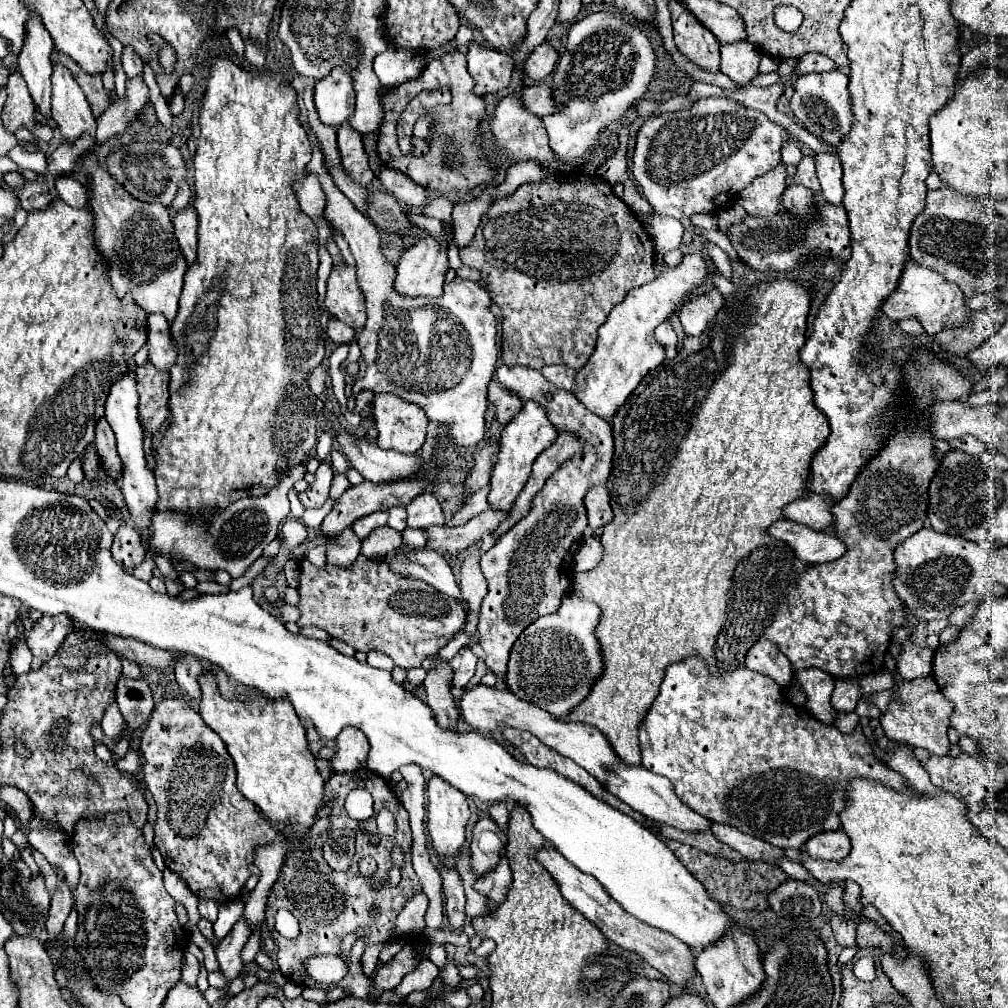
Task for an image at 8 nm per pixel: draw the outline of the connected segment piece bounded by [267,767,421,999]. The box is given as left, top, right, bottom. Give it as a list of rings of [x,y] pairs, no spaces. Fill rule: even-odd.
[[[361,767],[361,769],[355,769],[355,771],[349,771],[349,773],[335,773],[327,783],[325,787],[329,789],[329,793],[337,793],[337,797],[333,799],[333,805],[331,805],[331,813],[329,813],[329,819],[331,819],[331,831],[325,831],[321,833],[319,837],[301,837],[299,841],[303,843],[303,847],[307,847],[307,851],[299,849],[291,849],[285,853],[285,863],[281,867],[281,873],[279,873],[279,879],[275,881],[275,885],[271,887],[269,891],[269,897],[267,897],[267,925],[269,925],[269,931],[277,943],[277,965],[279,965],[279,971],[293,983],[297,985],[303,985],[303,987],[315,987],[315,981],[309,979],[307,971],[305,971],[305,957],[313,957],[313,955],[327,955],[327,953],[337,953],[341,955],[341,941],[345,935],[353,933],[357,927],[361,925],[367,925],[371,927],[373,931],[373,937],[369,939],[369,943],[363,943],[363,941],[357,941],[353,947],[351,947],[351,955],[349,959],[343,957],[347,963],[349,963],[349,973],[345,977],[345,983],[343,989],[349,989],[353,997],[363,997],[367,999],[367,991],[371,987],[371,977],[365,977],[363,971],[361,971],[361,955],[365,951],[367,945],[379,945],[379,943],[389,943],[395,939],[393,935],[393,929],[395,929],[395,917],[399,915],[399,911],[405,907],[405,903],[421,891],[421,883],[419,883],[419,877],[415,875],[413,867],[411,867],[411,829],[409,829],[409,815],[407,811],[403,809],[401,801],[397,799],[395,791],[389,787],[389,783],[381,777],[381,775],[375,775],[371,769],[367,767]],[[353,789],[367,789],[369,793],[373,793],[373,801],[375,801],[375,815],[369,819],[369,821],[353,821],[343,803],[345,803],[345,797],[349,791]],[[387,807],[393,811],[395,815],[395,823],[397,823],[397,831],[393,837],[381,837],[381,843],[377,847],[373,847],[369,843],[369,837],[363,833],[365,829],[377,829],[377,823],[375,823],[375,817],[377,813]],[[401,843],[401,847],[405,849],[405,867],[401,871],[401,881],[397,887],[389,887],[387,885],[387,873],[391,869],[391,847]],[[363,857],[373,857],[377,861],[377,871],[375,871],[375,879],[365,879],[361,873],[359,873],[359,867],[357,863],[363,859]],[[381,879],[387,887],[381,887],[377,893],[371,891],[371,883]],[[279,909],[287,909],[291,911],[297,921],[299,921],[299,937],[295,939],[285,939],[281,937],[277,931],[275,931],[275,913]],[[371,909],[377,909],[379,915],[377,919],[371,917]]]

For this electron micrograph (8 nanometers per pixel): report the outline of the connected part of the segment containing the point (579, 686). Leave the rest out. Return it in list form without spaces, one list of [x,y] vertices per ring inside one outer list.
[[[575,593],[565,595],[553,615],[539,617],[515,641],[509,659],[507,687],[523,701],[549,711],[553,717],[571,713],[571,709],[589,695],[593,683],[603,673],[603,653],[599,639],[595,639],[599,613],[595,603],[579,599]]]

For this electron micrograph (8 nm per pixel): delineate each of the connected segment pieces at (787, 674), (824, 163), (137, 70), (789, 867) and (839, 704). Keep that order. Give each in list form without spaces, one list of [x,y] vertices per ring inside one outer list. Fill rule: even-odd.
[[[761,637],[751,647],[751,651],[747,651],[745,667],[771,677],[781,687],[789,687],[791,685],[793,671],[791,671],[789,659],[779,651],[779,647],[775,643],[771,643],[765,637]]]
[[[817,153],[815,155],[815,169],[817,179],[821,183],[821,193],[827,203],[841,203],[843,201],[843,185],[841,185],[841,161],[837,155]]]
[[[123,47],[121,65],[123,65],[123,71],[127,73],[127,77],[137,77],[137,75],[141,75],[141,71],[143,71],[143,61],[141,61],[141,57],[135,53],[133,47]]]
[[[779,857],[777,859],[777,865],[791,877],[791,879],[797,879],[797,881],[809,881],[811,875],[807,875],[807,871],[803,869],[803,865],[795,863],[795,861],[789,861],[787,857]]]
[[[837,679],[833,695],[831,695],[831,705],[841,713],[851,713],[857,705],[859,697],[861,697],[861,691],[859,691],[859,685],[855,679],[851,679],[851,681]]]

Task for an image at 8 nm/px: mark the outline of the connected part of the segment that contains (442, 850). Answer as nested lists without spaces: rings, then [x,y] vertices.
[[[433,775],[427,783],[427,797],[429,797],[429,835],[431,835],[431,843],[433,849],[439,853],[439,857],[445,859],[453,859],[459,855],[461,847],[465,845],[465,825],[469,821],[469,805],[467,805],[467,797],[451,787],[451,783],[447,783],[445,779],[439,779],[439,775]]]

